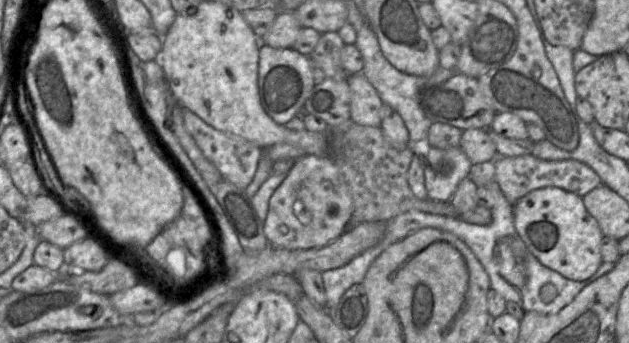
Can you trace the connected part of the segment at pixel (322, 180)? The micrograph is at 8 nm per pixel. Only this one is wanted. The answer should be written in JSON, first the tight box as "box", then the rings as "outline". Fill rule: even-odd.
{"box":[264,155,353,249],"outline":[[[304,155],[274,191],[264,222],[271,245],[286,249],[322,247],[340,237],[352,220],[353,198],[347,182],[330,156]]]}

